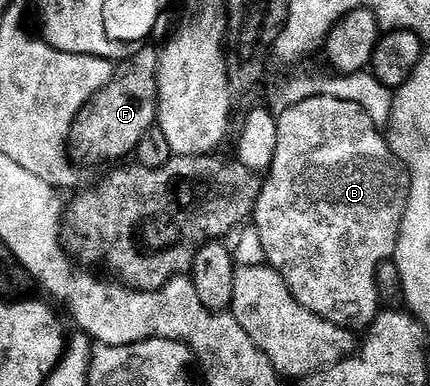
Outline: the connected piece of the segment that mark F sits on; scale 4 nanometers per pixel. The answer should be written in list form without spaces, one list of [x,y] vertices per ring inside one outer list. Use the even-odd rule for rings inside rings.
[[[149,45],[141,46],[133,50],[129,59],[123,60],[115,68],[112,80],[110,80],[87,105],[81,109],[76,124],[72,126],[71,146],[80,155],[89,155],[92,159],[116,159],[119,155],[131,156],[136,146],[146,137],[148,131],[157,126],[156,106],[158,105],[158,65],[160,56],[157,48]]]

